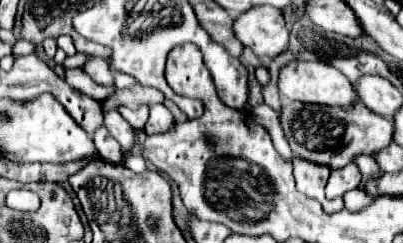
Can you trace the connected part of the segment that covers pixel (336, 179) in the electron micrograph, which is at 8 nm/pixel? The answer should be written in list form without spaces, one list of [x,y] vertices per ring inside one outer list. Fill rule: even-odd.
[[[348,164],[340,170],[332,170],[332,174],[328,178],[328,186],[326,186],[328,198],[336,198],[336,196],[346,194],[348,190],[358,188],[360,180],[362,180],[362,174],[356,164]]]

